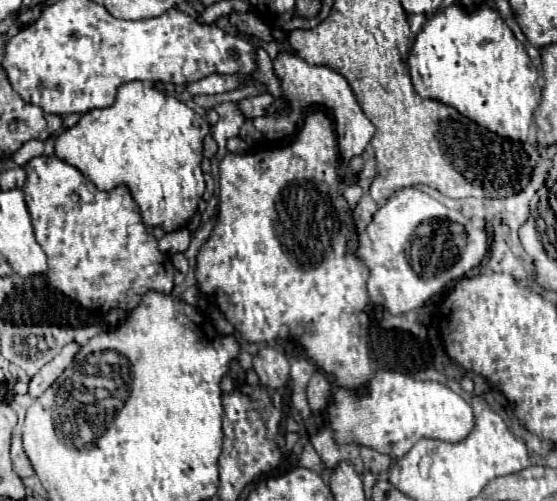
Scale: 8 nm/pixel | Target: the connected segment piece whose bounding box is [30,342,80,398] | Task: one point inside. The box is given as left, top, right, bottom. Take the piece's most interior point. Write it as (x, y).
(52, 370)

